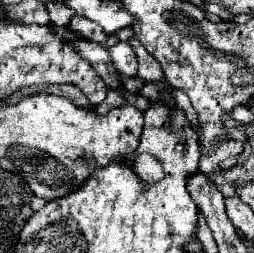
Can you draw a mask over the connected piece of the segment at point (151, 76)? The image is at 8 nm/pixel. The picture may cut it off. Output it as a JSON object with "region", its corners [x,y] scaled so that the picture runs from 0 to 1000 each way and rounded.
{"region":[[[516,150],[500,174],[524,190],[524,206],[539,213],[539,237],[547,237],[539,300],[571,308],[571,316],[642,316],[642,285],[634,285],[626,245],[555,182],[555,166],[539,166],[539,150]]]}

